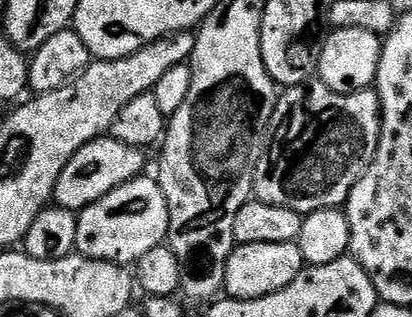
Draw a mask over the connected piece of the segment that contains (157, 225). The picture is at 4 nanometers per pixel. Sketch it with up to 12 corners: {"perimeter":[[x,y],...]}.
{"perimeter":[[142,174],[77,213],[76,251],[136,265],[169,207]]}

